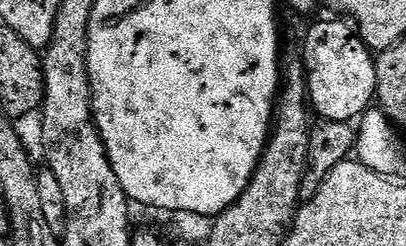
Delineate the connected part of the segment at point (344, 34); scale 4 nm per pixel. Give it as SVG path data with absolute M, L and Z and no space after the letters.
M326 19L307 33L304 66L309 106L323 119L348 123L371 110L378 94L378 82L375 56L363 43L361 34L346 23Z

